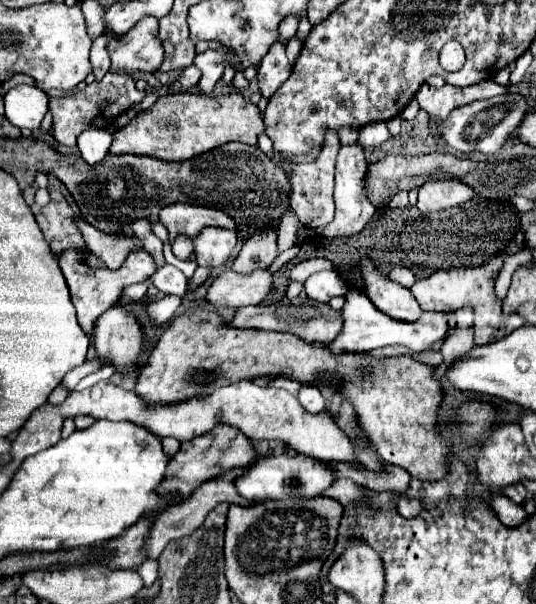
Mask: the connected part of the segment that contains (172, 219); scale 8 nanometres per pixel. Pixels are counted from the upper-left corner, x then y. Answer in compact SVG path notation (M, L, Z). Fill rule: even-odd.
M181 203L179 207L165 207L159 215L159 219L168 229L171 239L174 239L178 234L194 237L200 233L201 229L205 229L205 227L231 227L231 229L237 229L237 225L233 225L235 221L229 215L225 215L223 211L207 209L207 207L193 207L193 205L183 205Z

